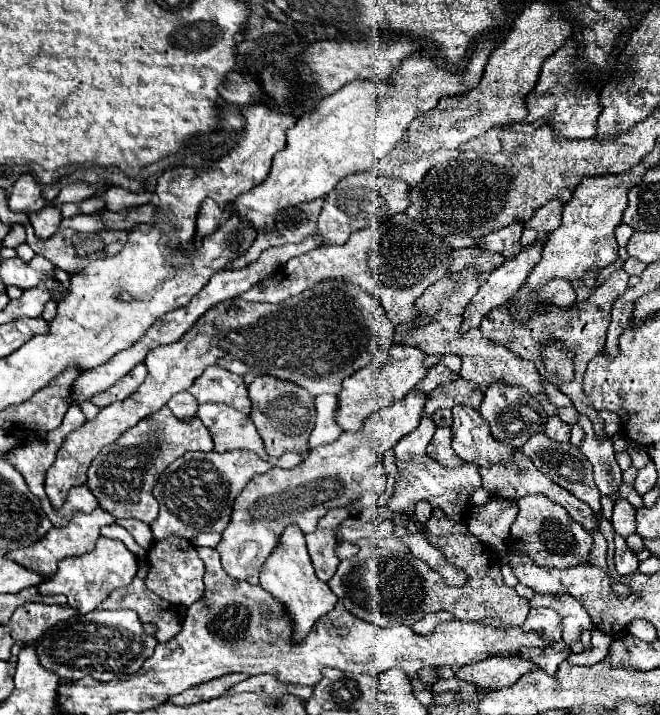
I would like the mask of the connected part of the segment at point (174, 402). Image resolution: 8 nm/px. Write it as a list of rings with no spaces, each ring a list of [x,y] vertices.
[[[181,392],[181,394],[175,394],[169,404],[171,412],[175,414],[175,418],[179,418],[181,422],[193,422],[197,418],[197,400],[189,394],[189,392]]]

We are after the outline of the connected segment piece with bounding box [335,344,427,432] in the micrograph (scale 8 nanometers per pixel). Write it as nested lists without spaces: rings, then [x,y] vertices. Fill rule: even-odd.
[[[393,344],[389,350],[389,360],[385,364],[377,368],[373,366],[365,366],[361,370],[357,370],[355,374],[351,374],[349,378],[343,380],[343,390],[339,394],[339,402],[337,402],[337,410],[335,410],[335,422],[341,426],[343,432],[349,430],[359,430],[363,426],[363,422],[375,414],[381,408],[391,406],[393,402],[405,398],[419,380],[425,378],[427,368],[423,366],[423,358],[425,354],[421,354],[417,348],[413,346],[403,346],[403,344]]]

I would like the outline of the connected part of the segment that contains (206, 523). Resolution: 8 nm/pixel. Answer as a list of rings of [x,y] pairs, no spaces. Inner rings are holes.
[[[231,450],[225,454],[217,454],[217,452],[187,452],[185,456],[177,458],[175,462],[171,462],[163,474],[157,480],[157,486],[153,490],[155,498],[159,500],[159,516],[151,522],[151,530],[155,540],[167,538],[169,534],[177,534],[183,538],[193,540],[197,534],[201,532],[223,532],[223,528],[229,524],[231,518],[231,510],[233,510],[233,500],[237,498],[237,494],[247,486],[247,482],[257,476],[257,474],[265,474],[267,470],[271,470],[273,466],[265,460],[261,460],[255,452],[251,450]]]

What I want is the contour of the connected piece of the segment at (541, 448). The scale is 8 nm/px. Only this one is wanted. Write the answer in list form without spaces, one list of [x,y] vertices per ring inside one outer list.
[[[533,434],[533,436],[525,442],[525,446],[523,446],[521,450],[523,450],[525,456],[529,456],[529,458],[533,460],[533,464],[535,464],[549,480],[553,480],[555,484],[559,484],[559,486],[563,486],[565,490],[569,490],[573,496],[577,496],[579,500],[583,500],[585,504],[589,504],[589,508],[591,508],[595,514],[599,514],[599,510],[601,510],[601,502],[599,502],[601,494],[599,494],[599,490],[597,490],[597,486],[595,486],[595,482],[593,482],[591,464],[589,464],[589,460],[581,454],[581,450],[579,450],[577,446],[553,442],[553,440],[547,438],[545,434]]]

